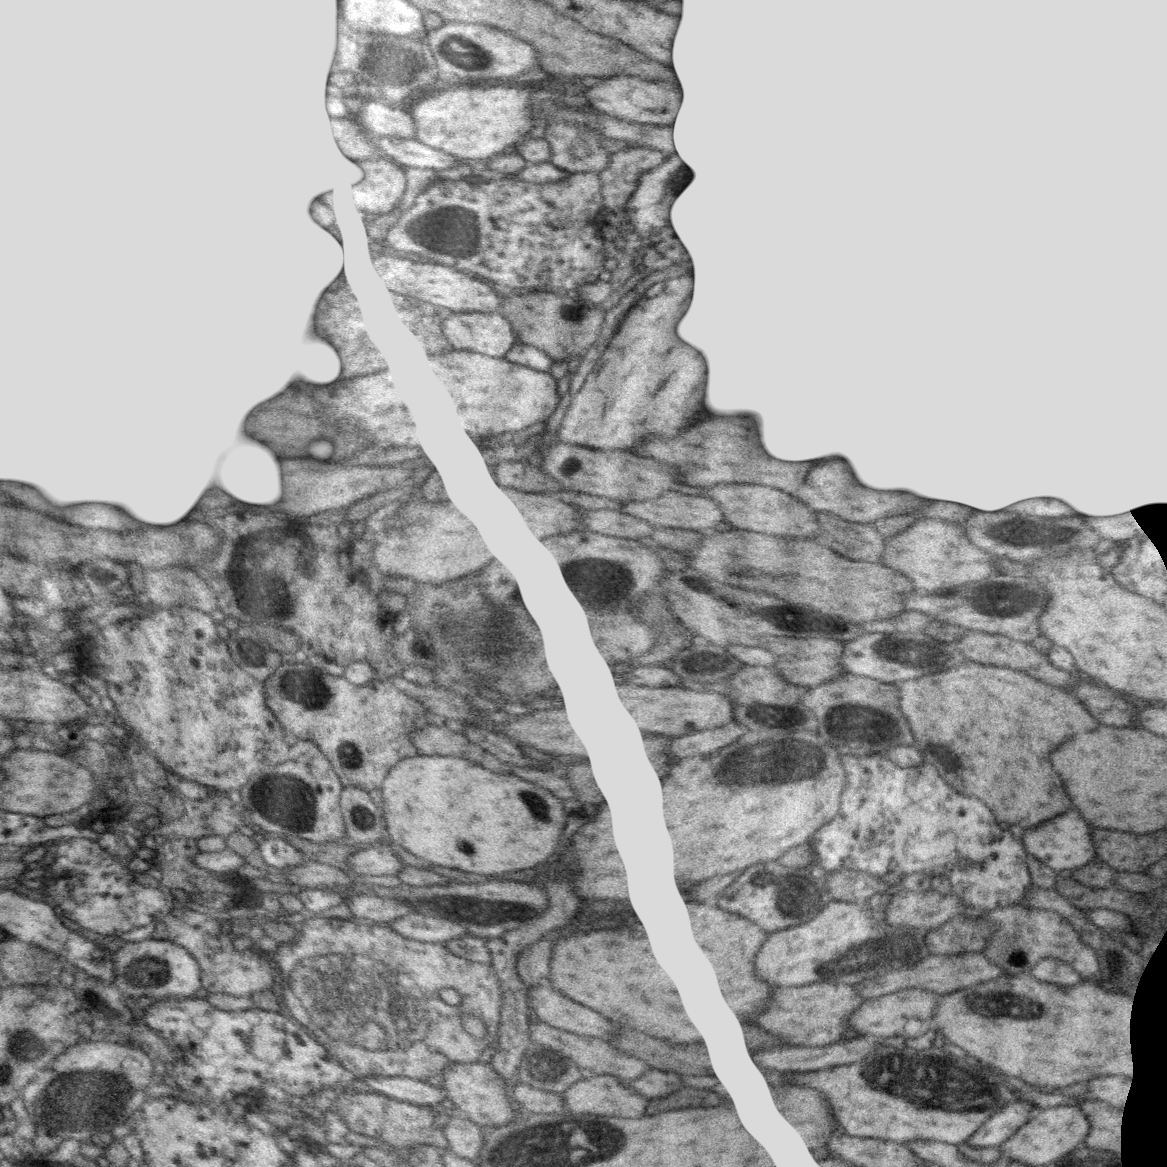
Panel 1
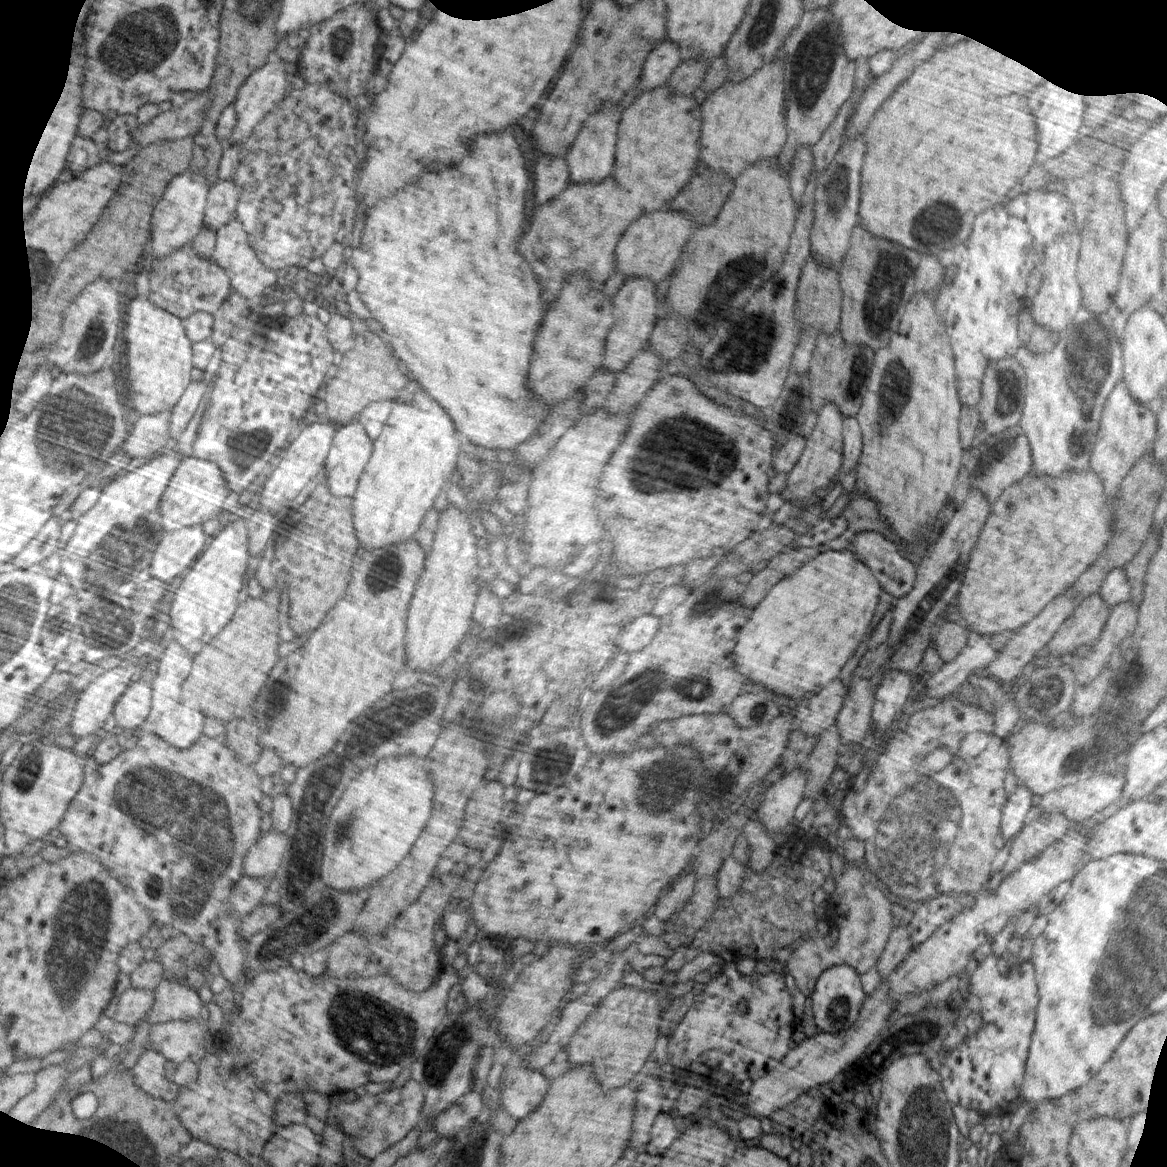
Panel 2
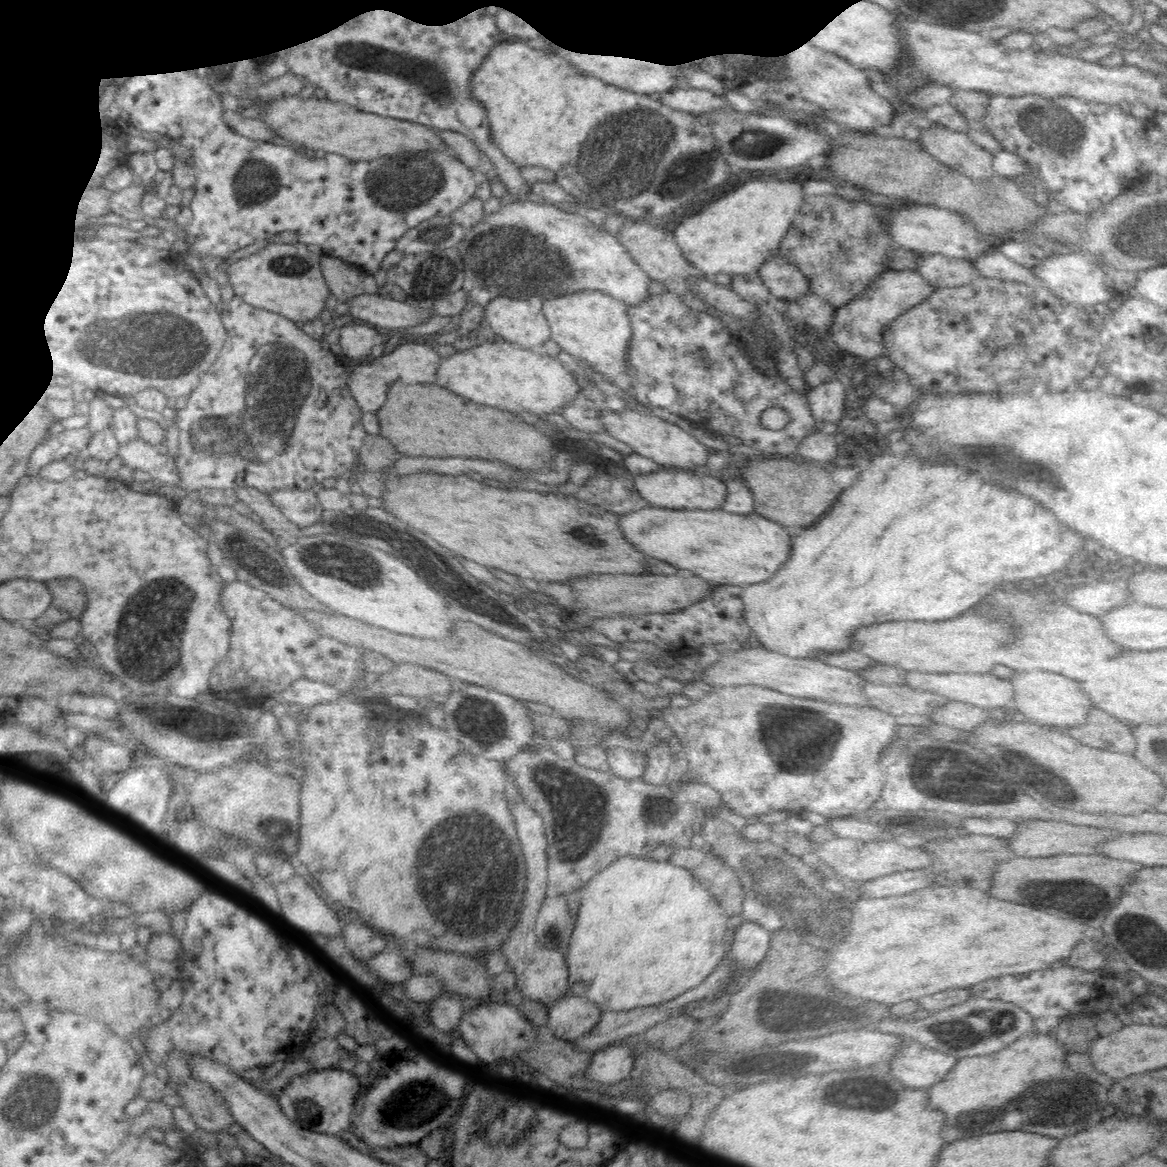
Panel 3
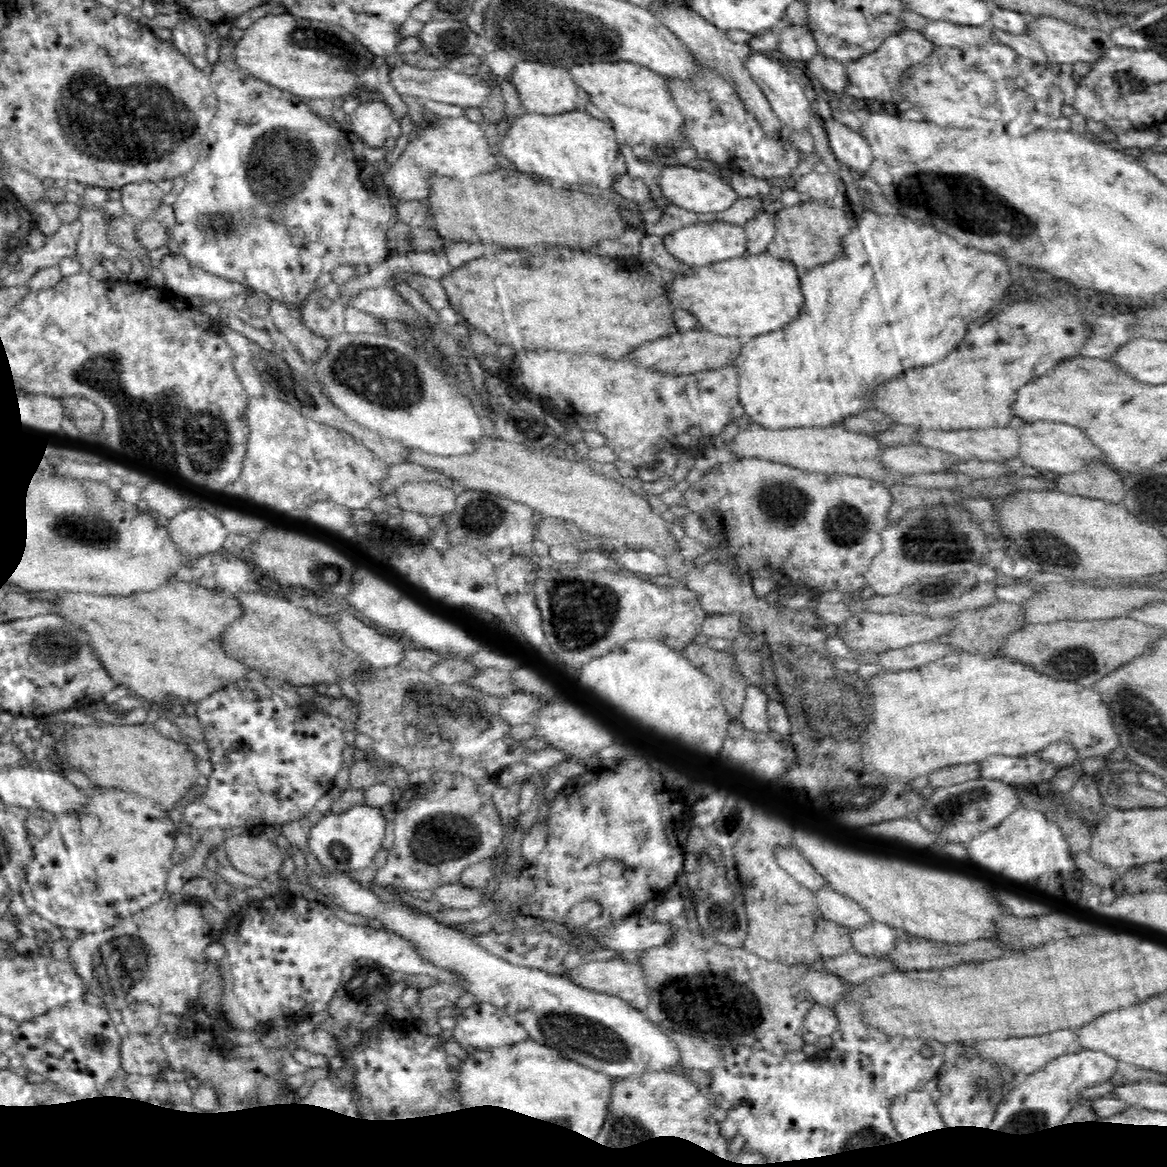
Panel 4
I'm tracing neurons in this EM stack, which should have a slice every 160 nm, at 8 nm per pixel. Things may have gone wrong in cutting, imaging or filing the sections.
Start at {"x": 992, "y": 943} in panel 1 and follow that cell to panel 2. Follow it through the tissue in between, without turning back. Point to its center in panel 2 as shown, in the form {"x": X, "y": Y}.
{"x": 1165, "y": 147}

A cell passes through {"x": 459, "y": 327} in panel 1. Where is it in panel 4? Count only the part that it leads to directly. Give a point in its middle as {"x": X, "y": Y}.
{"x": 705, "y": 244}

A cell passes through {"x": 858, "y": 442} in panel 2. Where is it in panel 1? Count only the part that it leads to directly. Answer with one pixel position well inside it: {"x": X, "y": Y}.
{"x": 710, "y": 741}

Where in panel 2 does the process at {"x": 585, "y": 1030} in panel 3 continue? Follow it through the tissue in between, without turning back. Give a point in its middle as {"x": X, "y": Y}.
{"x": 817, "y": 714}

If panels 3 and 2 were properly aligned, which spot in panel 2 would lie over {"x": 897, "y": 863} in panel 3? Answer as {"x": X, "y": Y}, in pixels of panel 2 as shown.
{"x": 839, "y": 405}

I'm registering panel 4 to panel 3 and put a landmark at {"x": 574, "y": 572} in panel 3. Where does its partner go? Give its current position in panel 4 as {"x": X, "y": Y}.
{"x": 585, "y": 346}

